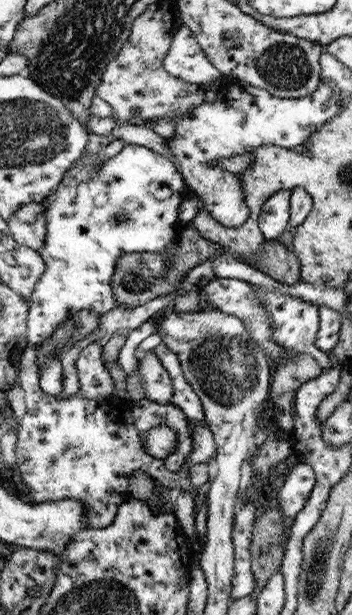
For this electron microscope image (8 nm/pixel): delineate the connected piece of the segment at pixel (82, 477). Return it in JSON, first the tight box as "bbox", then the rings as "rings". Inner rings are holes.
{"bbox":[16,343,217,530],"rings":[[[28,343],[17,361],[19,368],[19,384],[25,391],[27,413],[20,419],[18,429],[18,441],[16,443],[16,465],[26,487],[30,489],[30,497],[34,499],[32,503],[58,502],[63,499],[75,499],[85,503],[88,507],[87,514],[89,522],[87,528],[99,530],[108,527],[116,518],[120,505],[130,500],[129,493],[130,475],[134,471],[141,470],[148,476],[158,480],[160,484],[174,489],[183,489],[191,492],[194,487],[190,483],[190,467],[209,463],[212,464],[217,452],[213,434],[207,425],[202,422],[190,420],[190,432],[192,432],[192,449],[187,455],[186,463],[180,471],[170,471],[165,467],[163,460],[156,460],[140,445],[140,434],[134,427],[132,418],[132,404],[130,402],[110,402],[108,400],[84,399],[82,392],[62,399],[60,396],[49,396],[39,383],[40,369],[37,367],[38,345]]]}

